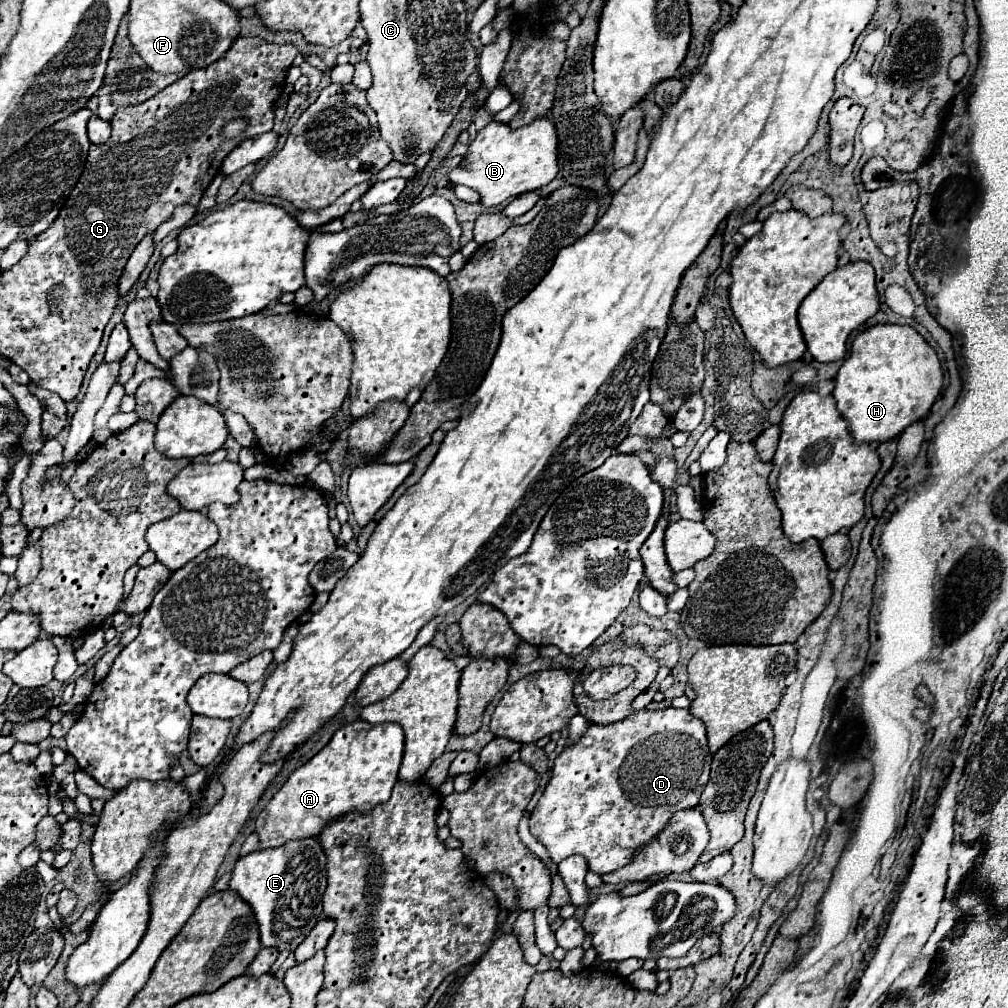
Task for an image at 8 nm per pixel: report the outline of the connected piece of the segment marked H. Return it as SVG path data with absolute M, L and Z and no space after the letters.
M873 325L861 331L853 343L851 353L835 375L833 397L837 401L837 409L841 417L849 423L849 433L855 443L869 443L873 449L881 441L891 441L899 437L909 425L921 421L927 411L933 407L937 397L943 391L943 369L935 349L913 329L907 325Z

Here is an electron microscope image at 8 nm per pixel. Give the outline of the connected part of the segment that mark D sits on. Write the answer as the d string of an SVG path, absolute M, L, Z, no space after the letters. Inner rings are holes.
M641 709L619 723L605 727L591 725L577 745L555 759L553 777L529 817L531 835L545 845L555 863L567 859L569 855L583 855L589 871L597 875L611 873L625 867L629 859L633 859L633 853L637 853L637 847L647 845L653 837L657 837L657 833L661 833L661 829L665 829L671 821L673 813L697 807L699 795L709 781L709 767L711 753L707 749L705 725L687 709ZM629 751L633 757L631 763L625 765Z

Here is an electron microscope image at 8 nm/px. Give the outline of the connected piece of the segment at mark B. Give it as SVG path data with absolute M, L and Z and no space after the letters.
M537 117L533 123L513 129L509 123L491 121L469 143L469 169L453 169L449 181L453 185L467 185L481 193L481 203L491 207L511 197L537 191L549 185L557 173L557 131L549 117Z

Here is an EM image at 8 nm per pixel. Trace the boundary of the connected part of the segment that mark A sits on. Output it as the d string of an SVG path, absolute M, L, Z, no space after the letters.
M357 719L349 725L343 725L335 731L331 741L305 765L295 769L289 779L283 783L283 787L273 795L273 799L267 803L267 807L259 813L255 821L255 831L259 835L259 847L277 847L291 839L303 839L303 837L317 837L319 831L333 819L359 809L361 813L367 813L373 805L383 803L389 799L391 789L397 781L399 765L403 757L403 729L397 723L379 723L371 725L363 719Z

